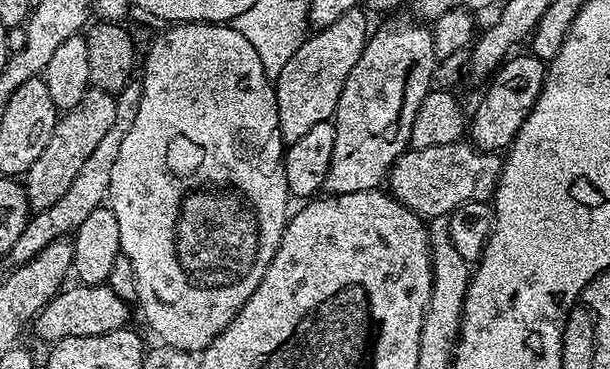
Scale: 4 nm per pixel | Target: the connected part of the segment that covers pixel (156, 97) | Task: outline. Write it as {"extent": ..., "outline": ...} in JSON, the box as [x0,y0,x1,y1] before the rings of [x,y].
{"extent":[108,22,292,352],"outline":[[[179,22],[163,30],[166,31],[151,44],[146,54],[146,67],[140,75],[140,108],[136,112],[136,120],[132,120],[132,128],[128,128],[128,136],[124,136],[124,144],[120,144],[116,165],[112,167],[108,205],[112,212],[116,212],[116,220],[120,224],[122,253],[128,256],[136,272],[137,309],[142,309],[147,324],[162,337],[159,339],[165,345],[177,350],[201,352],[234,319],[236,312],[240,312],[248,296],[256,292],[256,284],[260,284],[268,264],[272,264],[272,256],[276,256],[276,248],[280,248],[288,221],[286,201],[291,201],[292,195],[284,172],[284,143],[278,127],[272,79],[264,72],[264,64],[260,64],[256,48],[252,48],[252,44],[248,44],[248,40],[244,40],[244,36],[240,36],[240,32],[230,24]]]}

